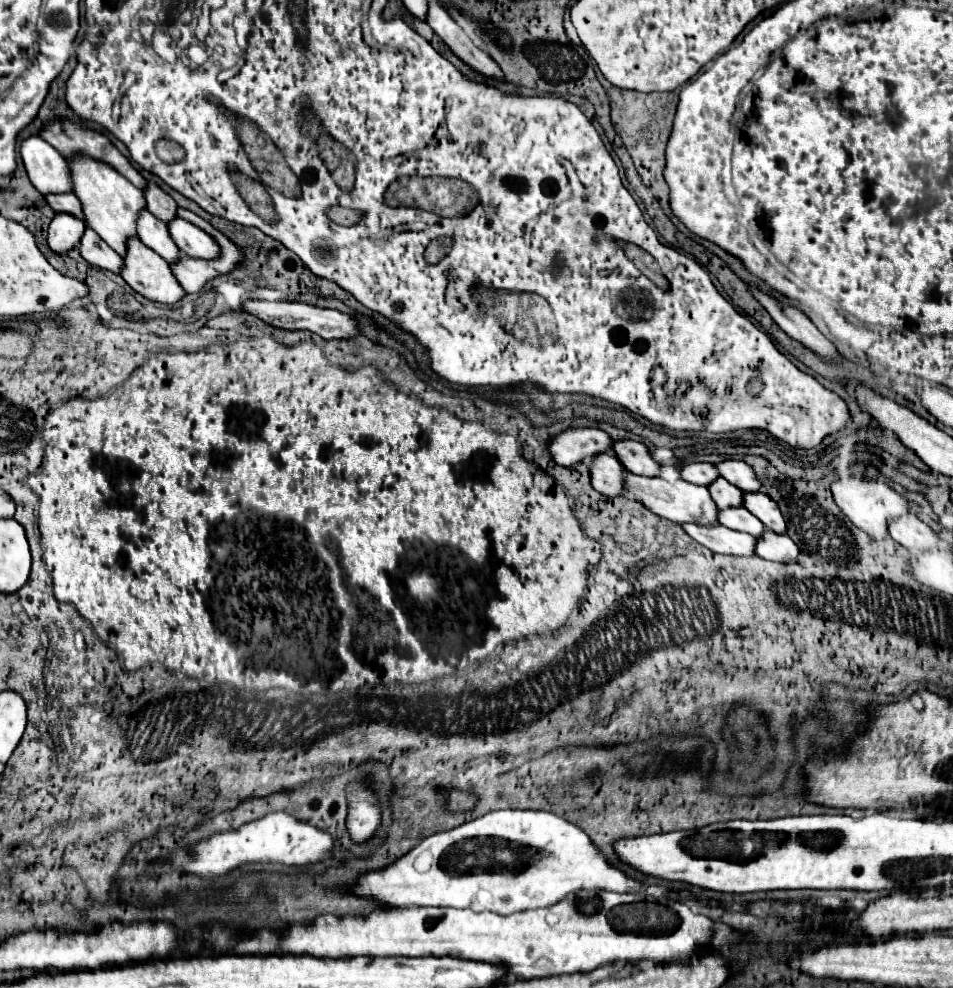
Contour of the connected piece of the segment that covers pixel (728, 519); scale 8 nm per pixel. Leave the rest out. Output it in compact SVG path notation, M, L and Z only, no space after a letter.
M732 508L732 510L722 510L720 512L720 524L730 528L730 530L738 530L738 532L748 532L756 538L760 538L764 532L768 532L766 526L762 526L762 522L754 516L748 514L746 508Z

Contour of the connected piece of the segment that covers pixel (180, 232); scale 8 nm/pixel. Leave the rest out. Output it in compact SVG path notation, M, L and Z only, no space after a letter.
M176 218L168 224L168 230L172 234L172 240L180 246L180 250L190 258L202 258L202 260L216 260L220 258L220 246L218 242L208 236L198 226L192 226L190 222Z

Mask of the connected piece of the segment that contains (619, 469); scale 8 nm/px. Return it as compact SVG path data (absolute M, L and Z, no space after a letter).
M614 452L608 454L600 454L600 458L594 458L592 466L590 466L590 478L592 478L592 486L610 498L616 496L624 496L624 474L628 470L622 466L622 462L616 458Z

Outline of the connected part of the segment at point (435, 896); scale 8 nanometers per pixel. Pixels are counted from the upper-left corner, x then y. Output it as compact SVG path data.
M494 810L494 812L488 812L476 820L470 820L470 822L464 822L452 830L446 830L446 832L438 832L438 834L432 834L428 838L424 838L416 848L412 848L406 856L398 858L392 866L384 868L382 872L370 872L366 876L360 878L360 884L354 888L354 892L358 896L366 896L366 898L376 898L376 900L382 900L386 904L392 904L392 906L438 906L438 908L470 908L470 910L476 910L476 912L496 912L496 914L512 914L512 912L524 912L524 910L536 910L536 908L548 908L548 906L554 906L558 904L562 898L566 898L568 894L572 892L580 892L580 890L608 890L608 892L616 892L616 894L642 894L644 898L652 896L652 898L666 898L672 894L672 890L664 888L664 886L656 886L656 884L646 884L646 882L640 882L638 878L632 878L628 876L622 868L618 866L612 866L606 856L594 846L594 842L588 838L588 834L584 834L578 826L570 824L566 818L560 818L552 812L546 812L546 810Z

